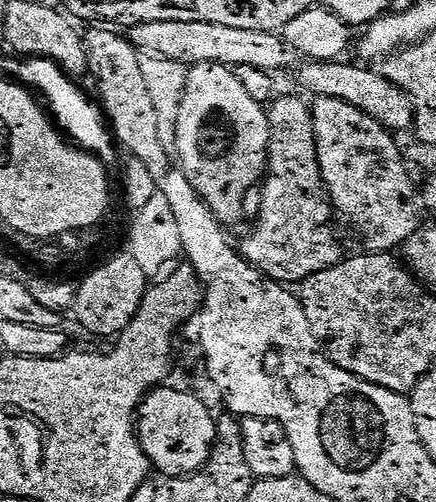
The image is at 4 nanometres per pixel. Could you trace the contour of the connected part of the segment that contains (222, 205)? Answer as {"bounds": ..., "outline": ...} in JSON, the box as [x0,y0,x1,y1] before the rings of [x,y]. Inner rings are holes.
{"bounds":[180,63,269,225],"outline":[[[200,63],[191,70],[188,89],[182,95],[182,155],[186,164],[180,169],[223,225],[241,221],[250,190],[263,182],[269,120],[267,108],[248,93],[239,68]]]}

